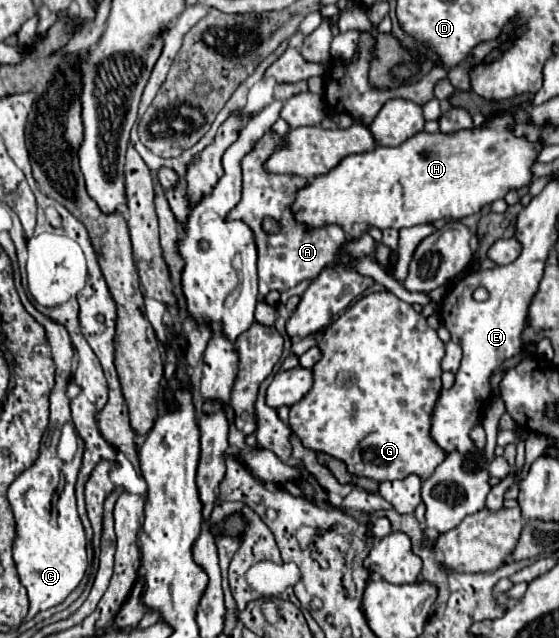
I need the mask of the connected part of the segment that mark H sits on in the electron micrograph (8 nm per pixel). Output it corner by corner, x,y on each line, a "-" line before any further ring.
504,113
490,119
488,125
474,127
470,131
458,131
454,135
432,135
422,131
398,147
376,147
360,155
348,155
328,173
308,179
308,185
294,193
290,211
294,219
304,223
308,229
338,225
350,239
360,239
370,227
402,229
420,223
458,221
478,213
484,205
502,199
510,189
520,189
532,181
530,163
536,161
540,145
530,145
526,139
514,137
508,131
510,123
512,115

